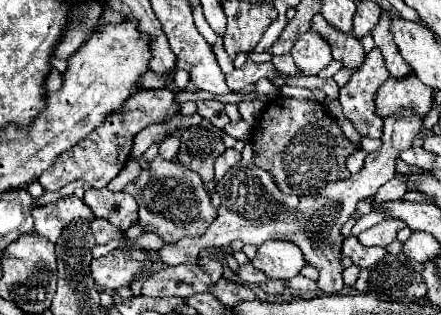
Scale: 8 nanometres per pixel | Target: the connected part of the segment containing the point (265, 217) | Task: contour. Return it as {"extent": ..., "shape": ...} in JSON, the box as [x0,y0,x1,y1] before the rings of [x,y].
{"extent":[157,111,421,293],"shape":[[[411,111],[407,115],[399,115],[397,119],[387,119],[383,123],[383,137],[381,137],[381,147],[367,155],[365,165],[359,173],[351,175],[345,181],[335,181],[329,183],[329,187],[313,197],[295,197],[295,195],[283,195],[273,177],[255,167],[251,157],[253,149],[251,145],[245,145],[241,151],[241,161],[227,171],[227,175],[217,183],[217,193],[221,195],[221,207],[219,207],[219,217],[209,225],[209,229],[197,239],[197,237],[185,237],[177,243],[163,245],[157,251],[157,257],[163,265],[179,265],[179,263],[191,263],[199,249],[223,249],[229,247],[231,241],[241,239],[243,243],[251,245],[263,245],[269,239],[287,239],[295,243],[305,261],[315,265],[319,269],[319,289],[323,293],[339,293],[345,289],[343,285],[343,267],[341,267],[341,243],[343,237],[339,233],[341,225],[355,213],[355,205],[361,199],[373,197],[377,189],[391,181],[395,175],[395,159],[399,157],[401,151],[411,147],[411,141],[419,133],[421,119],[415,117]]]}

